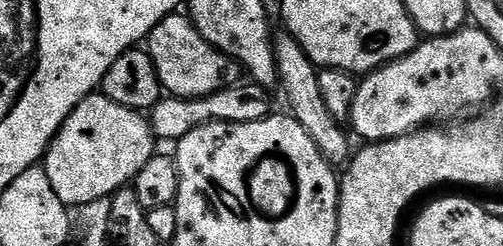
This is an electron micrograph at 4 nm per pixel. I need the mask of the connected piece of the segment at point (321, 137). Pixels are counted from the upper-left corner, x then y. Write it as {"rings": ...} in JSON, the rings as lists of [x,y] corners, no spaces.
{"rings":[[[281,32],[274,37],[273,55],[277,61],[277,76],[280,89],[285,89],[285,98],[289,101],[291,116],[315,140],[319,152],[330,164],[348,163],[351,158],[349,138],[346,127],[331,112],[327,112],[327,104],[323,101],[323,91],[319,88],[319,67],[303,52],[299,40],[294,34]]]}

